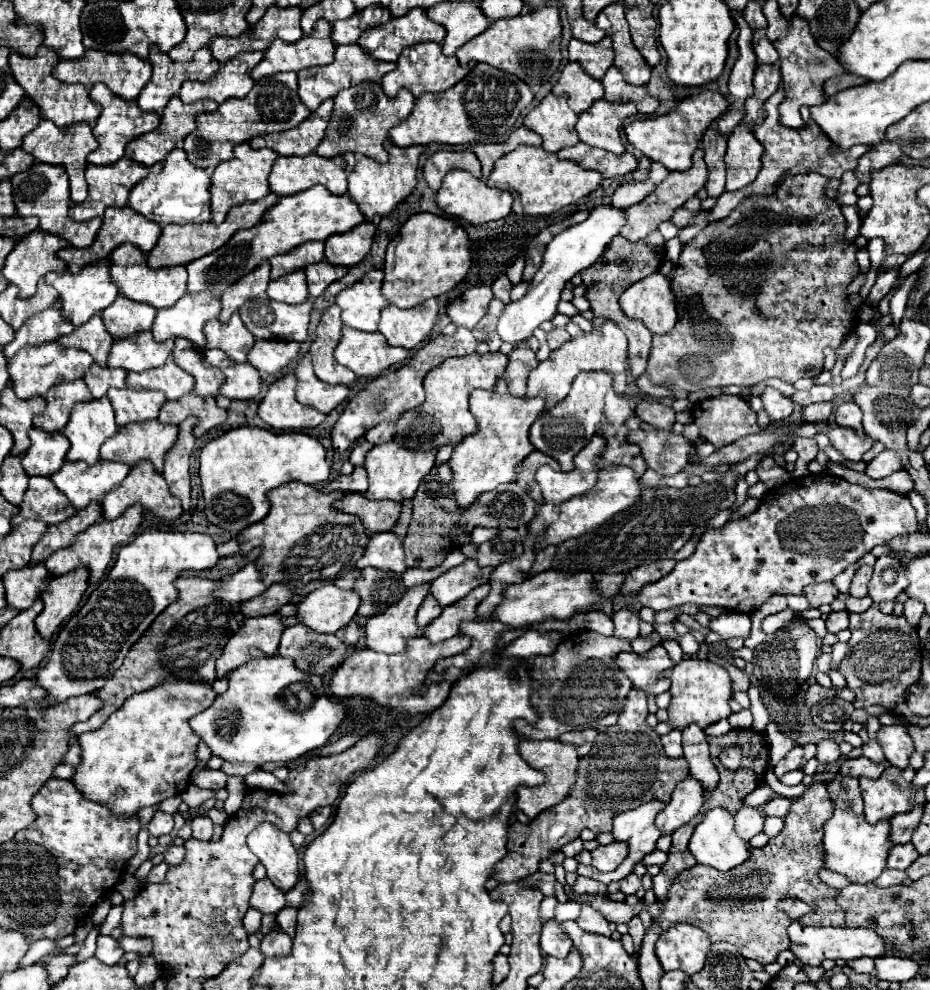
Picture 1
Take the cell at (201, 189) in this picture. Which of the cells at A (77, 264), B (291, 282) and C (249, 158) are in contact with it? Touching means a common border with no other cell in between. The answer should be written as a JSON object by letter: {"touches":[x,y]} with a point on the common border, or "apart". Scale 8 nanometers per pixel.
{"A":{"touches":[144,215]},"B":"apart","C":{"touches":[210,198]}}

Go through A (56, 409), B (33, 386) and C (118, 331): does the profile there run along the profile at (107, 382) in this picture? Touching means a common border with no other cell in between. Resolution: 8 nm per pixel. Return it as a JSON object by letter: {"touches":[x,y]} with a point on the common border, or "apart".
{"A":{"touches":[87,388]},"B":{"touches":[87,370]},"C":"apart"}

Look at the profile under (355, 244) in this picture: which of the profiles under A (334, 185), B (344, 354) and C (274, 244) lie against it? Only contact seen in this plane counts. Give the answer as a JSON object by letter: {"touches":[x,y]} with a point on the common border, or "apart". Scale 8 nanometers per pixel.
{"A":"apart","B":"apart","C":{"touches":[344,231]}}

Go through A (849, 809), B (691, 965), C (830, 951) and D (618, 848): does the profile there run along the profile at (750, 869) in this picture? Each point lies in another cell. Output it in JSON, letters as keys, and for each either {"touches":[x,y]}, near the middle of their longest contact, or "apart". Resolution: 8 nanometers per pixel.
{"A":{"touches":[825,822]},"B":{"touches":[692,925]},"C":{"touches":[819,926]},"D":"apart"}

